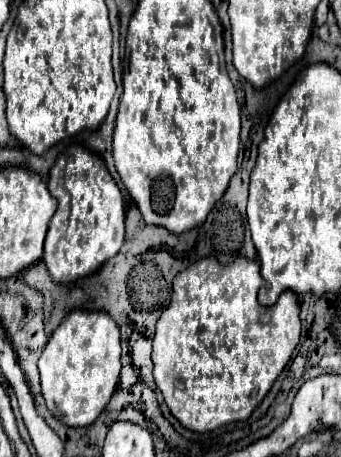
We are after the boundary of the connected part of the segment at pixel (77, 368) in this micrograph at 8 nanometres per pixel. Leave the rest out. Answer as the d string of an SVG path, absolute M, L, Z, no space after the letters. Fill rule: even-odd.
M72 310L52 332L40 362L42 394L48 410L66 426L90 426L112 392L120 374L120 330L106 312Z

